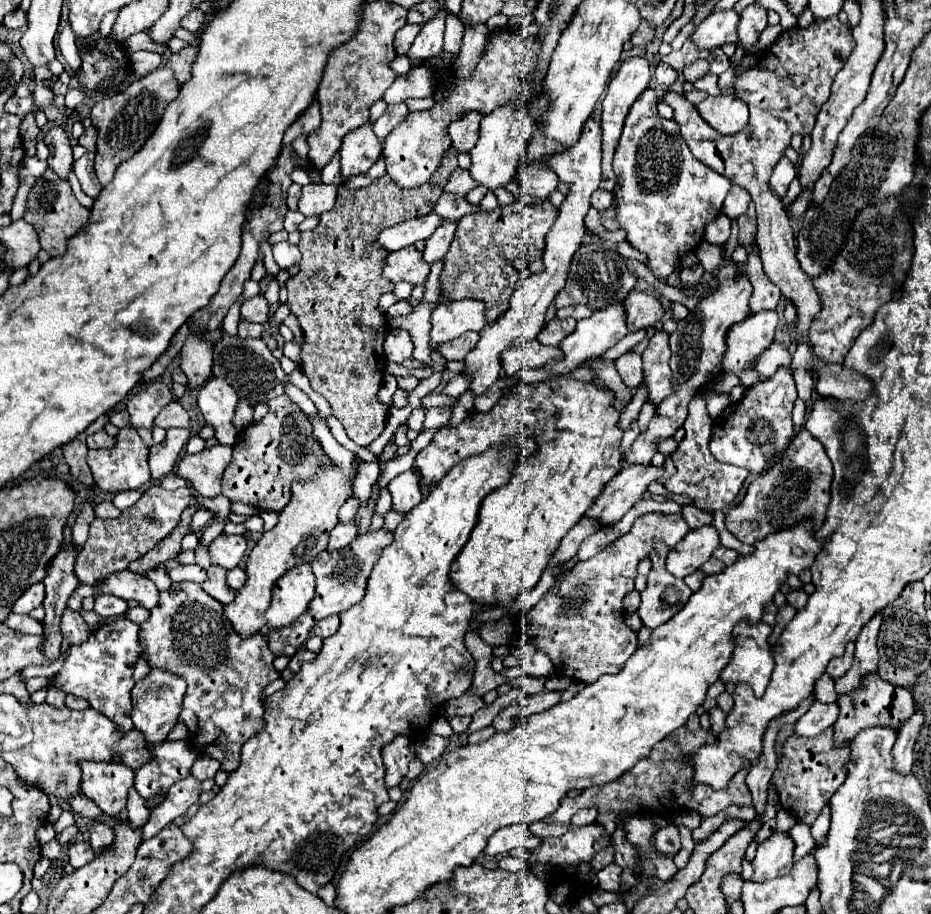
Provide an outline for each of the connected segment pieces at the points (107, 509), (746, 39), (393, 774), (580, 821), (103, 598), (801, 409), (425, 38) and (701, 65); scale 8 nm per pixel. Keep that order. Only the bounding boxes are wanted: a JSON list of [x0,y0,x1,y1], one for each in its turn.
[[94,501,120,517],[738,3,766,51],[382,737,414,789],[572,809,598,825],[94,595,128,617],[794,399,808,431],[408,9,446,65],[684,59,710,81]]

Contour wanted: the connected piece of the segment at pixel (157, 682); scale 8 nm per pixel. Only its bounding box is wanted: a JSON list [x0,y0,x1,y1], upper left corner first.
[132,669,186,743]

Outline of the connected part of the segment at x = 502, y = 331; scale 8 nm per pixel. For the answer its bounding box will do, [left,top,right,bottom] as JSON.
[462,117,602,397]

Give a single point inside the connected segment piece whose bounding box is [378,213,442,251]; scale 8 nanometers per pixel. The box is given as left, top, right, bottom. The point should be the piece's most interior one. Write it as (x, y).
(406, 233)

